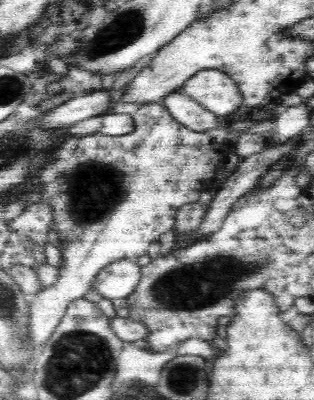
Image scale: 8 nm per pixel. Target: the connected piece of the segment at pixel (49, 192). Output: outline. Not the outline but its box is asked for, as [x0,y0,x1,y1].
[28,103,229,351]

